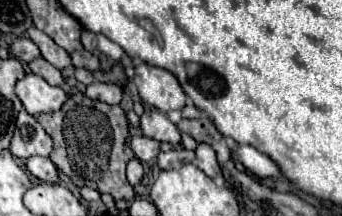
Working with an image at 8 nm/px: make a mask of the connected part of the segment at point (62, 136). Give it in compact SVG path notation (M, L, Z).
M73 94L57 112L41 114L37 122L53 140L53 152L49 158L77 188L89 186L101 194L111 194L115 200L135 198L133 186L125 176L125 166L133 158L133 152L127 146L129 120L121 106L109 106L87 98L85 94Z

